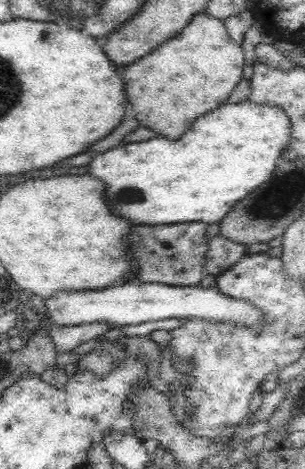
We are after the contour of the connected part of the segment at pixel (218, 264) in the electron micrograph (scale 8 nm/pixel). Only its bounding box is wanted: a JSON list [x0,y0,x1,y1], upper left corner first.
[204,235,248,277]

